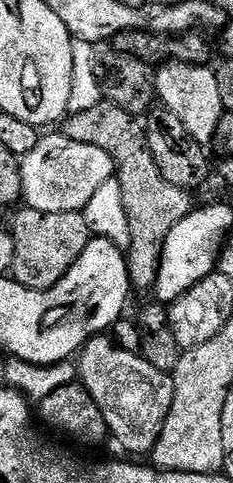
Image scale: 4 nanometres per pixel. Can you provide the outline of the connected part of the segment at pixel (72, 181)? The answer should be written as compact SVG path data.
M55 131L52 137L40 136L33 151L21 158L19 167L23 184L22 200L26 208L45 211L46 213L77 213L93 199L93 191L101 183L116 176L115 164L101 147L89 143L77 143L73 139Z

